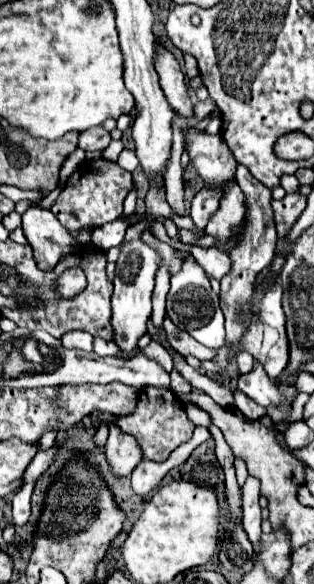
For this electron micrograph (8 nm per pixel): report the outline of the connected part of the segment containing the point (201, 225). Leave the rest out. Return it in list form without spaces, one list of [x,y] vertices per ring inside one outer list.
[[[200,190],[196,192],[194,200],[192,200],[192,208],[190,208],[190,218],[194,222],[194,236],[196,238],[204,238],[206,232],[206,224],[208,218],[212,216],[212,210],[216,210],[216,202],[220,200],[220,196],[214,190]]]

